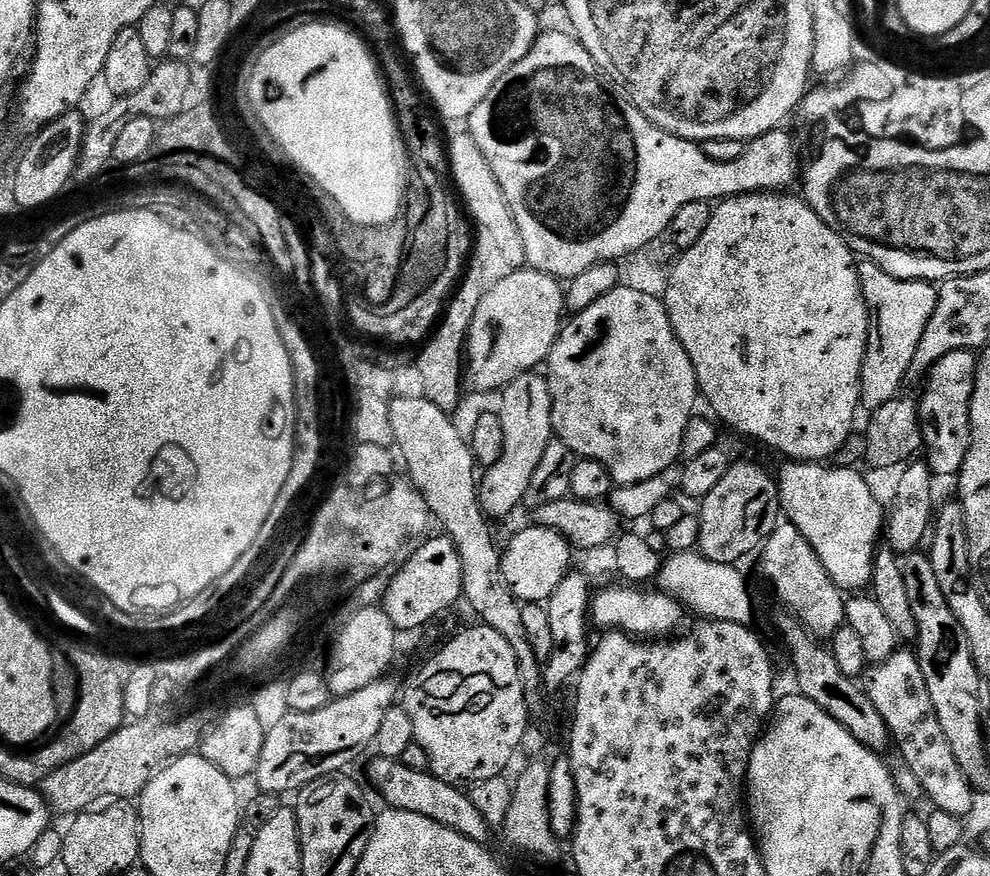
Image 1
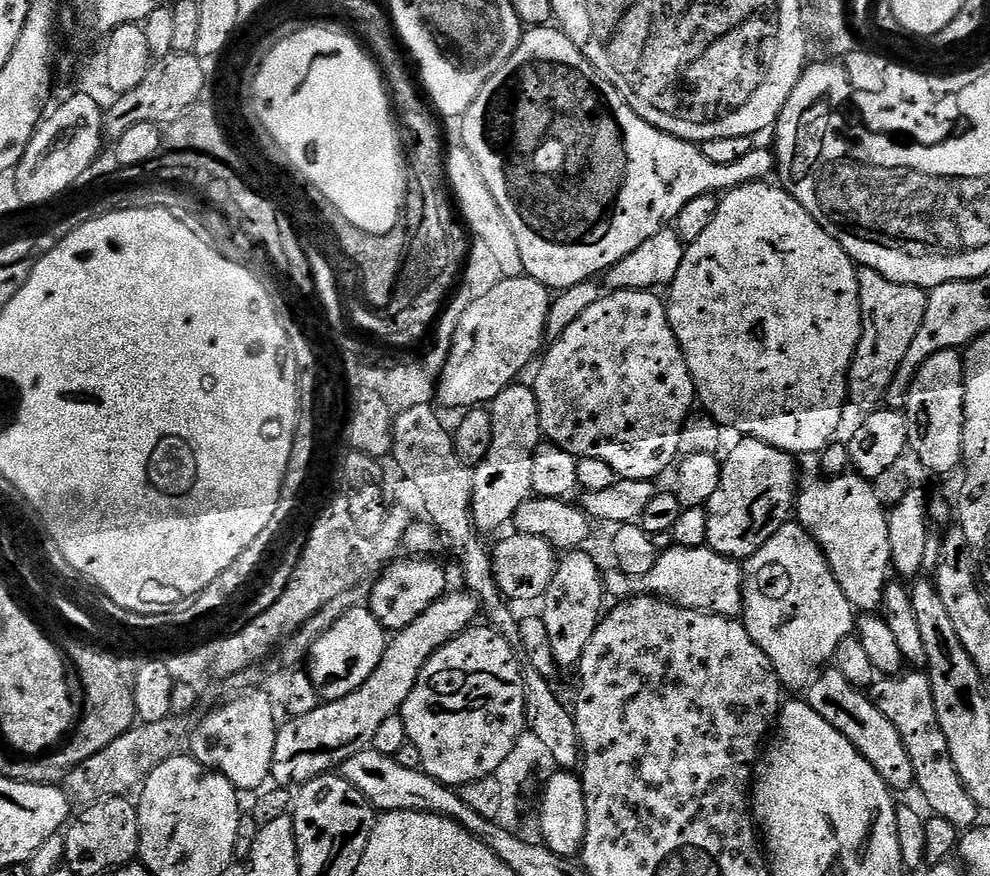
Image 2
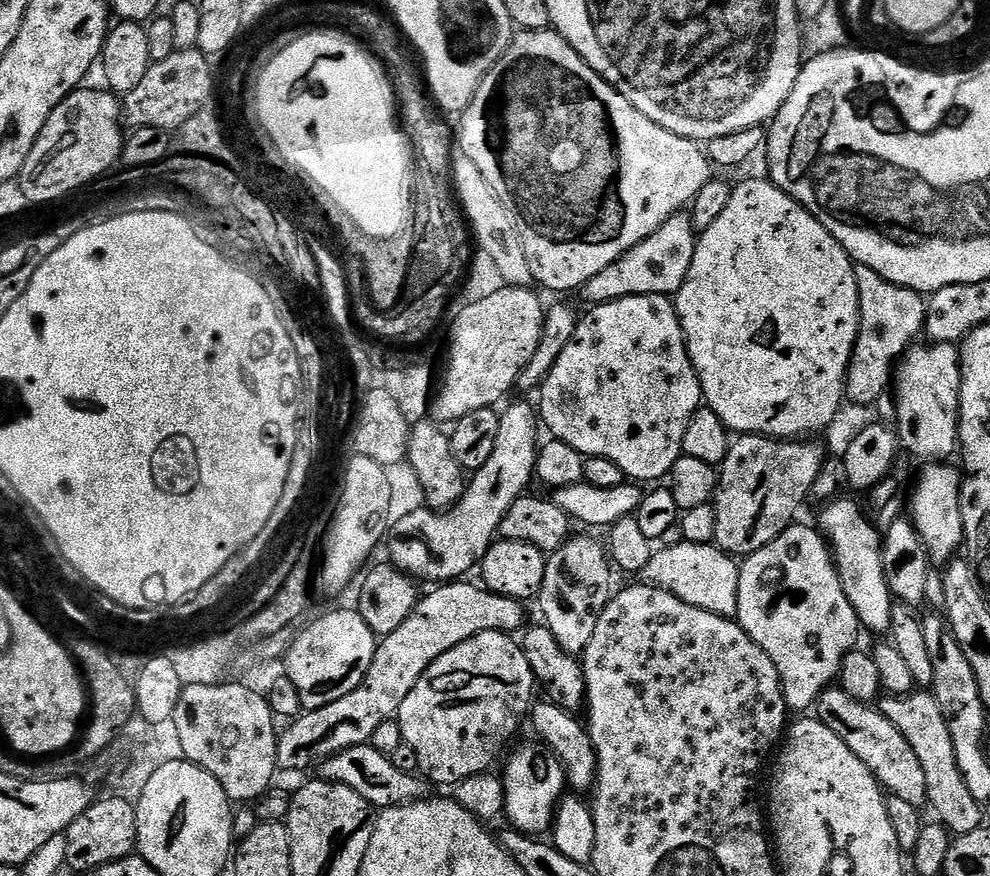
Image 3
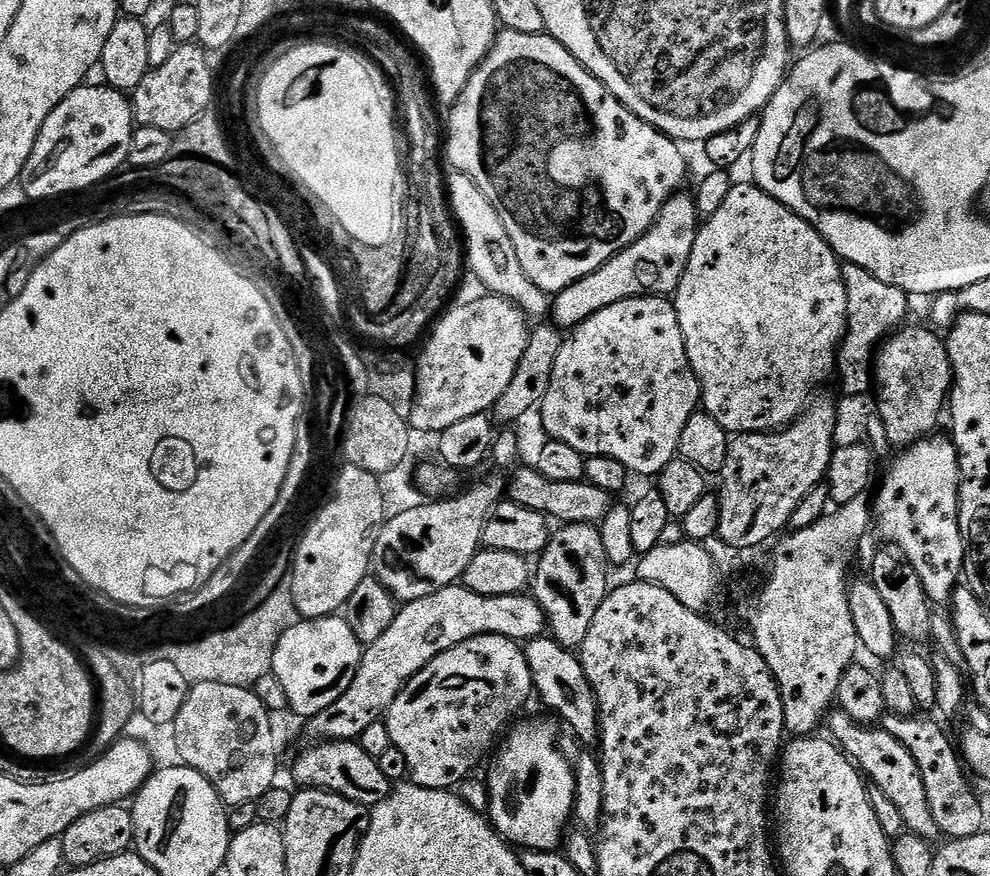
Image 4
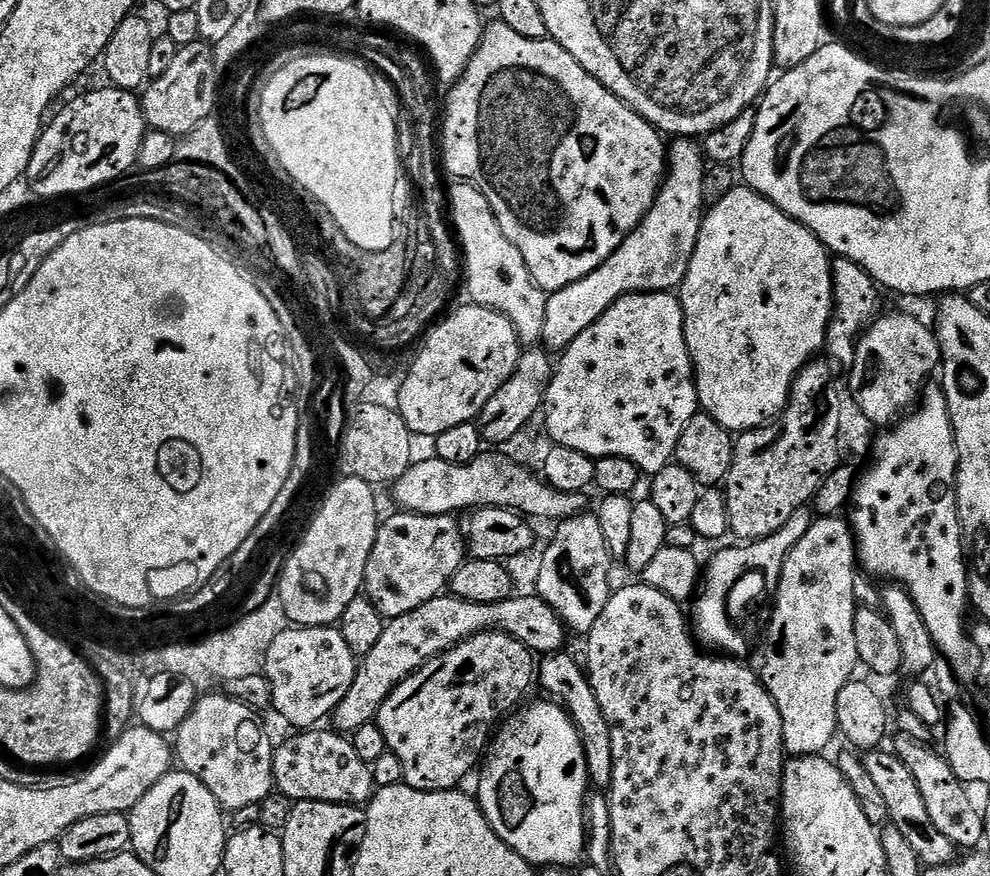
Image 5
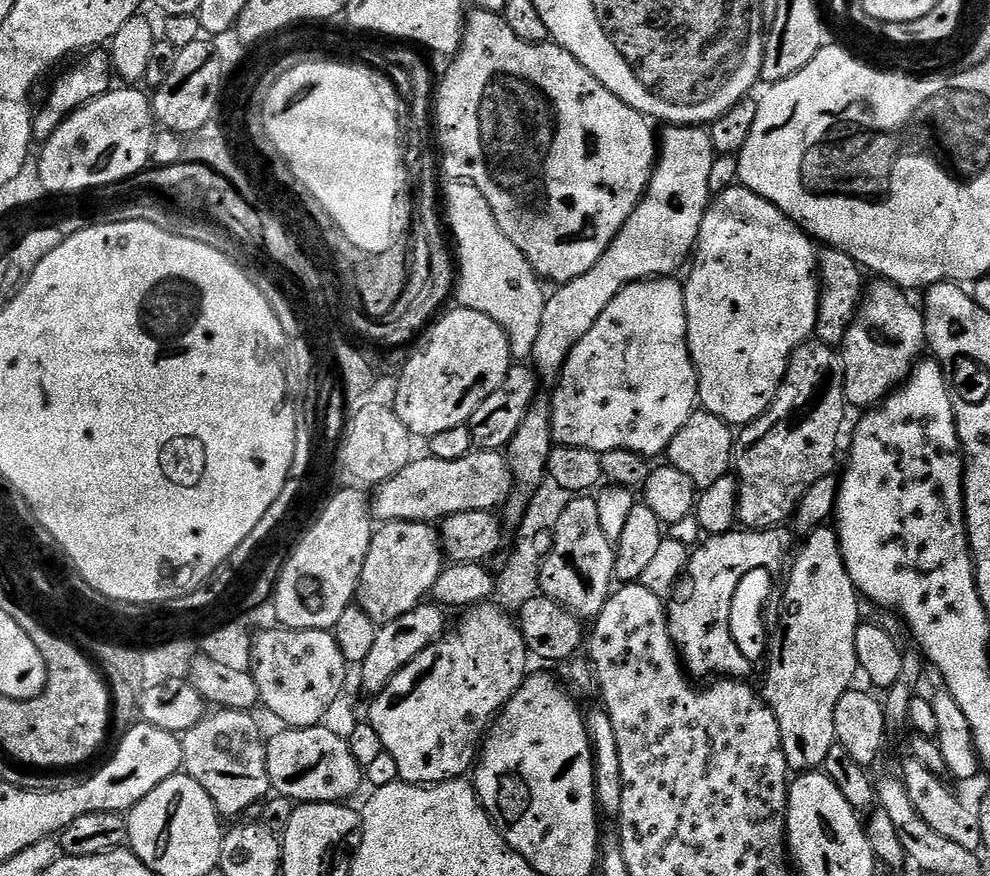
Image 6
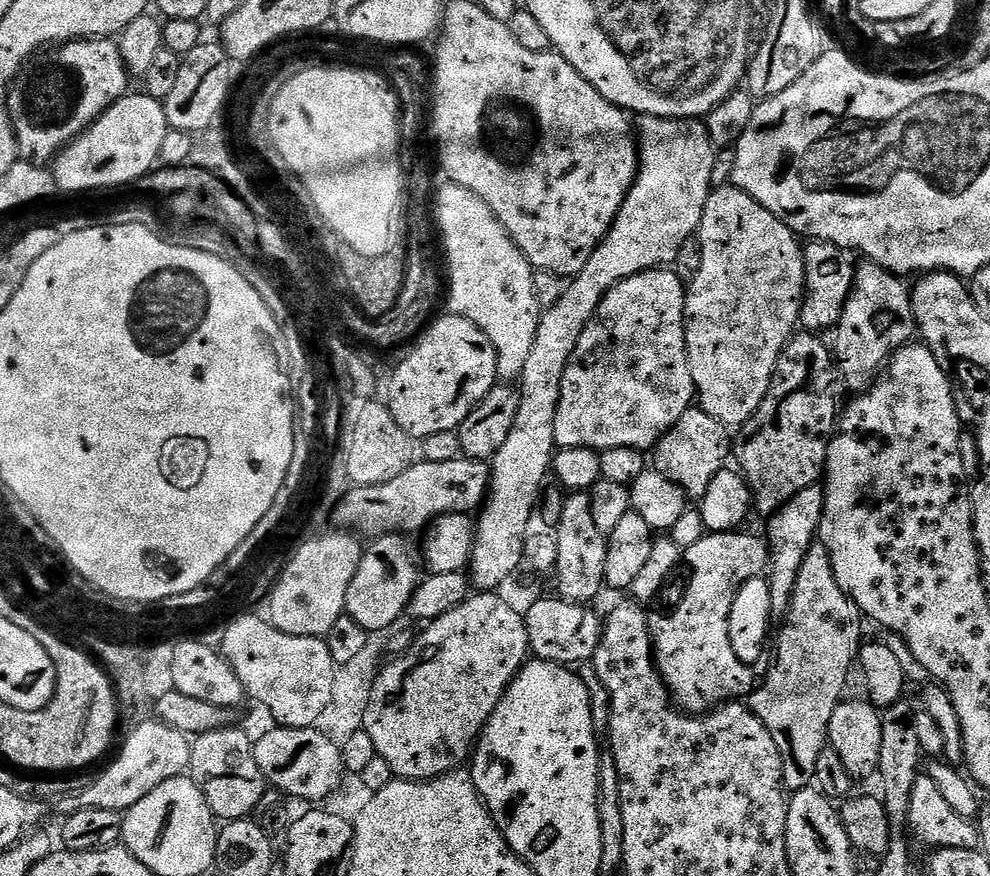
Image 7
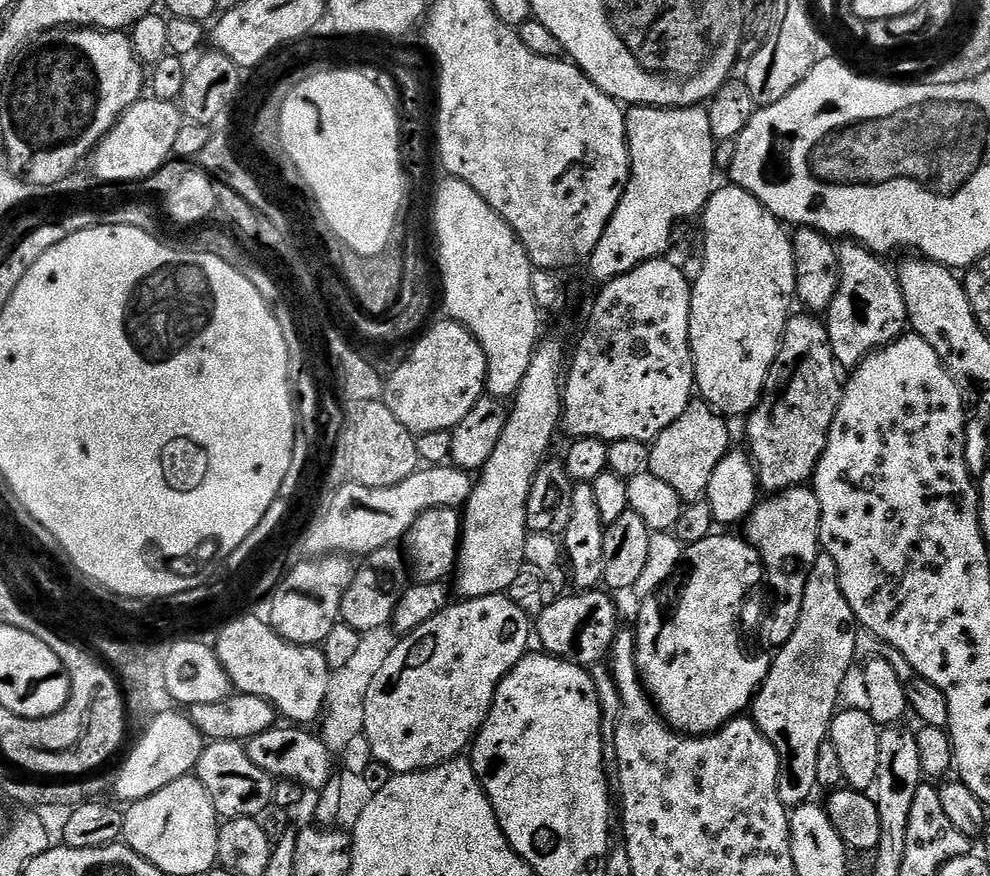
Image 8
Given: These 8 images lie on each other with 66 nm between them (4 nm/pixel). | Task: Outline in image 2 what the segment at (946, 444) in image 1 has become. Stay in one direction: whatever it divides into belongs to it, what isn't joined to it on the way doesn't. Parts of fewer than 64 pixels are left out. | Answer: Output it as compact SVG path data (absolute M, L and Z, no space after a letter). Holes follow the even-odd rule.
M955 348L942 350L930 358L918 370L914 382L904 397L902 409L908 420L908 447L911 455L920 459L920 464L936 476L948 476L961 467L964 458L962 430L964 429L964 356Z

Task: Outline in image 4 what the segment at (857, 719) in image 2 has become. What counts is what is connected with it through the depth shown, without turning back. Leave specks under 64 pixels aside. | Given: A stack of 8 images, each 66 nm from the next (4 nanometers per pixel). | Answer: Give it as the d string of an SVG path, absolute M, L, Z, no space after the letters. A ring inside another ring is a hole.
M839 710L829 711L826 728L832 731L831 739L839 745L844 755L858 765L861 773L871 783L876 784L878 790L882 790L882 794L886 794L886 798L894 802L894 806L898 806L907 831L929 842L941 839L942 833L938 822L934 822L933 812L930 811L930 798L926 798L926 786L922 782L918 762L910 758L910 750L906 750L906 746L902 746L898 738L884 731L883 727L854 722L846 713Z

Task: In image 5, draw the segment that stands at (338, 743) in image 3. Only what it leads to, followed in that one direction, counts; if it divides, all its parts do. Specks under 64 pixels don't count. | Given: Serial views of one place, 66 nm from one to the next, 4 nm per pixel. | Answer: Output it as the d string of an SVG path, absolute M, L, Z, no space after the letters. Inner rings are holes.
M441 594L430 602L422 602L418 610L402 614L397 620L388 620L382 638L378 638L374 650L370 650L359 661L356 677L346 690L346 698L338 702L330 720L341 733L351 734L358 726L373 723L386 698L412 672L417 672L430 658L440 652L461 644L479 632L495 630L505 632L527 646L533 654L551 654L565 647L566 625L560 615L541 596L512 595L509 600L497 604L468 602L451 594Z

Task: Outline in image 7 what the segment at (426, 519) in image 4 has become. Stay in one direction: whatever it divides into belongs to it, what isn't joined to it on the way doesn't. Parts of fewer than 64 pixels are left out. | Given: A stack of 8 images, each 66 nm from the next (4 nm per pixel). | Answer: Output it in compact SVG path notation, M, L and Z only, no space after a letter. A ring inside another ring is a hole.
M389 532L387 536L377 536L371 541L372 544L363 549L363 556L354 578L350 581L349 590L346 592L345 613L358 622L368 633L389 631L391 624L396 624L408 611L408 603L414 594L414 590L422 579L422 560L418 555L418 548L411 544L407 535L399 532Z

